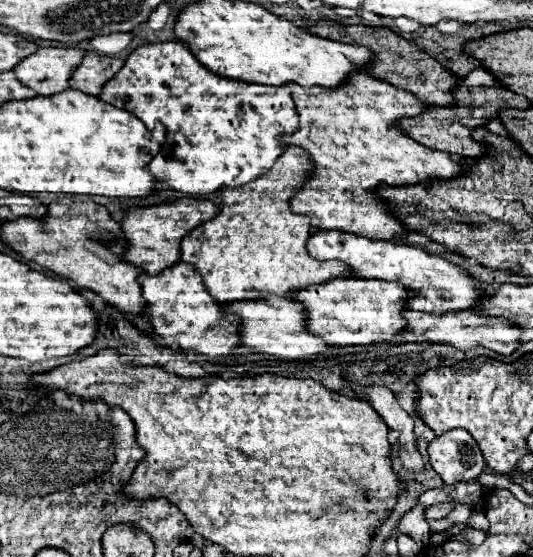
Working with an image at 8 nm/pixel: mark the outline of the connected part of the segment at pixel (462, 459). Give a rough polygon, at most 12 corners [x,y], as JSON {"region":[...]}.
{"region":[[467,430],[429,442],[445,484],[475,480],[483,454]]}

